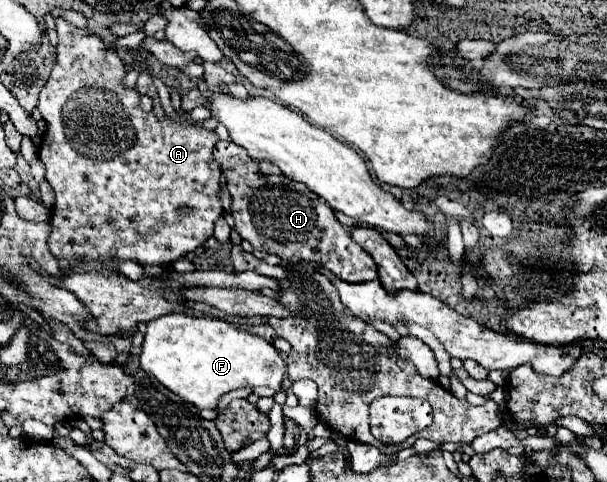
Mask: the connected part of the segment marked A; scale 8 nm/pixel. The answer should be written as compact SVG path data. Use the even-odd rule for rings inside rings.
M62 17L56 19L56 29L58 29L58 59L56 65L52 69L52 75L48 79L48 83L44 85L44 89L40 91L40 101L38 101L38 109L46 121L46 133L42 135L42 143L40 143L40 151L38 157L46 167L46 181L52 185L54 195L56 195L56 203L52 207L52 233L48 239L48 249L52 251L54 257L58 259L86 259L86 261L98 261L98 263L108 263L112 261L112 257L118 259L132 259L136 263L154 263L154 265L168 265L174 263L176 259L184 257L186 253L194 251L200 243L204 243L208 237L212 237L212 229L214 229L214 221L218 217L222 217L222 205L218 199L218 189L220 189L220 165L214 161L212 157L212 149L218 143L218 135L216 131L208 131L204 127L200 127L194 121L186 121L184 119L184 111L178 109L176 117L172 119L170 115L166 115L164 119L158 119L154 111L142 111L140 107L140 93L136 91L136 87L126 87L124 85L124 77L126 77L126 69L124 63L120 61L120 57L108 49L108 45L96 37L90 31L82 31L70 23L66 23Z

